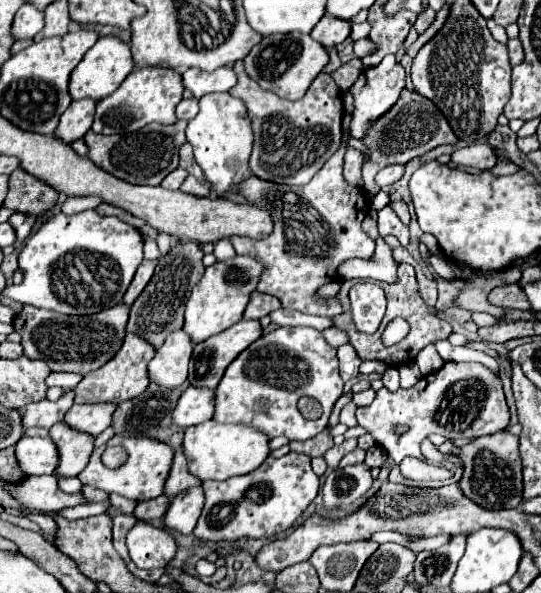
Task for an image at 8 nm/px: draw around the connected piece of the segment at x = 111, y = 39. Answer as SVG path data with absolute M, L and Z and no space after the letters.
M101 36L95 46L83 56L83 60L77 64L77 68L71 72L69 80L69 92L73 100L81 98L93 98L93 100L103 100L111 92L119 88L119 84L127 78L127 74L133 70L133 58L131 58L131 48L117 36Z

